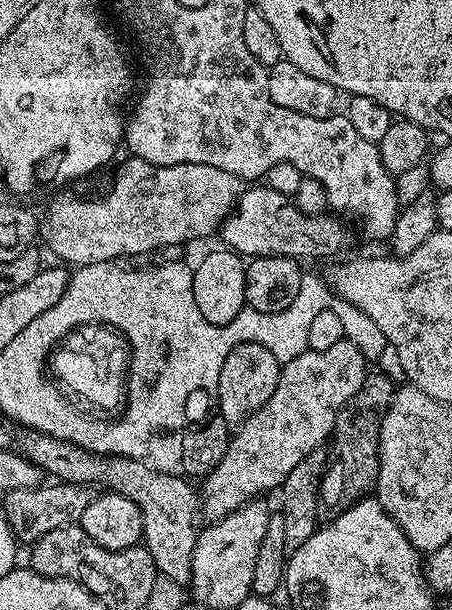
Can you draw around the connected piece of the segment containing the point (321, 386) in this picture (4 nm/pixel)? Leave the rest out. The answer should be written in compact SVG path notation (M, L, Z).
M345 337L338 341L338 345L330 345L330 349L321 351L306 350L298 357L294 357L289 363L280 368L280 380L278 389L274 389L274 397L262 405L239 426L240 431L231 436L226 449L226 457L218 461L218 465L211 473L203 476L204 488L199 488L200 509L203 518L208 521L225 519L230 513L234 513L240 507L264 497L267 491L283 488L286 477L290 477L290 469L306 457L314 449L324 447L329 442L332 430L336 424L338 413L358 393L358 385L362 385L366 374L366 360L364 354L358 349L358 345L351 338Z

